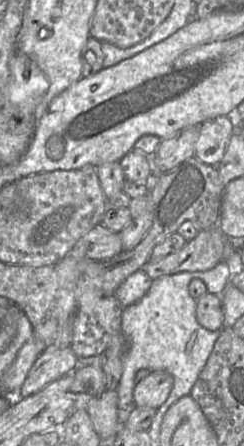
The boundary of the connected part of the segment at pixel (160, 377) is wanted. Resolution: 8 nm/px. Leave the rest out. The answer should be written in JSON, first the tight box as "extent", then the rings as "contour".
{"extent":[133,371,173,409],"contour":[[[153,371],[139,381],[133,391],[136,408],[158,409],[168,399],[173,388],[173,376],[167,371]]]}

